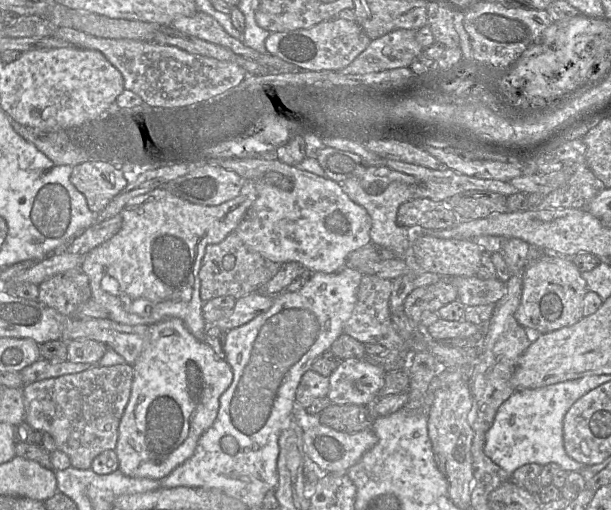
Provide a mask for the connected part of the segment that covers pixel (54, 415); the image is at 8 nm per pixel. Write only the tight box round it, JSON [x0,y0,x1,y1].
[23,363,133,469]

